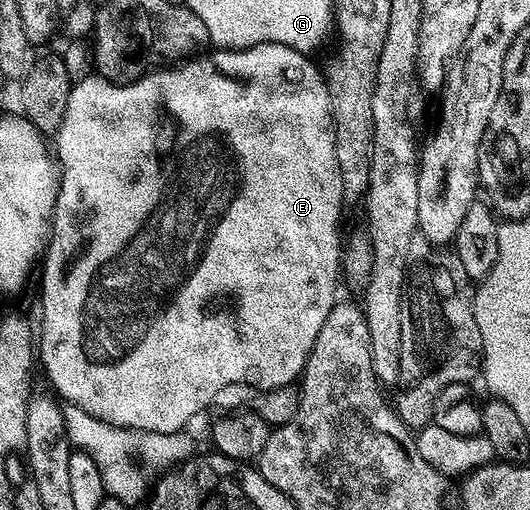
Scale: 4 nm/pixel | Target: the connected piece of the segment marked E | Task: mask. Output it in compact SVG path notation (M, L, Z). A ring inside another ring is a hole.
M263 43L245 50L213 49L211 51L210 55L198 54L188 61L181 61L176 65L166 66L164 69L154 69L131 83L111 83L108 79L100 77L90 77L81 83L74 83L71 93L67 97L67 113L63 117L63 125L57 130L55 136L55 142L57 142L55 159L59 164L61 190L57 193L57 204L53 210L51 238L48 240L47 250L43 255L45 268L41 271L39 363L40 366L41 363L45 366L45 375L49 378L50 385L54 387L52 390L66 404L72 405L84 413L89 413L91 417L98 418L99 421L109 422L113 427L175 434L179 430L188 428L190 426L188 423L224 387L229 387L232 383L249 382L253 387L261 387L257 389L262 392L274 391L276 387L290 386L305 370L305 362L315 345L315 337L319 337L319 329L323 329L323 321L327 321L327 313L331 313L334 302L338 298L337 271L339 275L343 267L343 235L340 235L337 230L341 227L341 207L344 208L347 202L344 199L344 174L339 169L339 157L337 156L337 128L333 121L333 96L326 76L325 79L321 76L320 69L309 61L311 59L306 54L293 51L283 44Z

